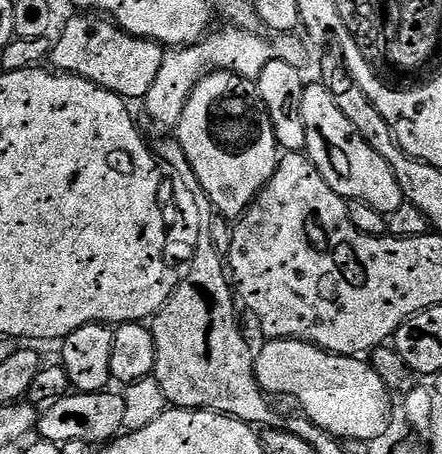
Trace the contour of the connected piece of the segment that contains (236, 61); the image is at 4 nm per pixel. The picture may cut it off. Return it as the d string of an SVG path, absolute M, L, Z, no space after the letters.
M231 26L221 30L225 31L214 30L200 43L192 43L190 47L178 47L165 54L163 65L159 68L159 77L155 77L155 85L151 85L143 100L151 122L169 129L176 128L195 85L212 71L234 71L246 81L256 81L273 58L281 59L287 65L298 69L304 68L304 63L309 59L310 48L306 40L297 33L278 34L274 38L277 40L269 44L261 33L247 33Z

